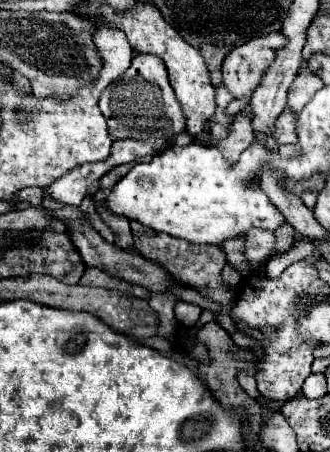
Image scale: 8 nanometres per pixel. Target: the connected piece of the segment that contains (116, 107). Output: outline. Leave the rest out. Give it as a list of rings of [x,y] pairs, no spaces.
[[[137,53],[131,67],[103,91],[99,107],[107,119],[109,135],[113,141],[151,137],[173,139],[185,129],[185,113],[173,93],[173,87],[169,85],[165,63],[155,55]]]

